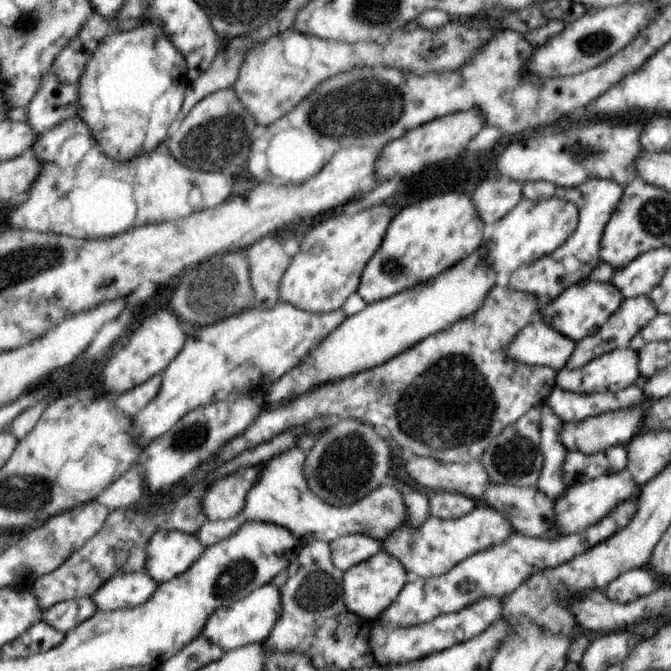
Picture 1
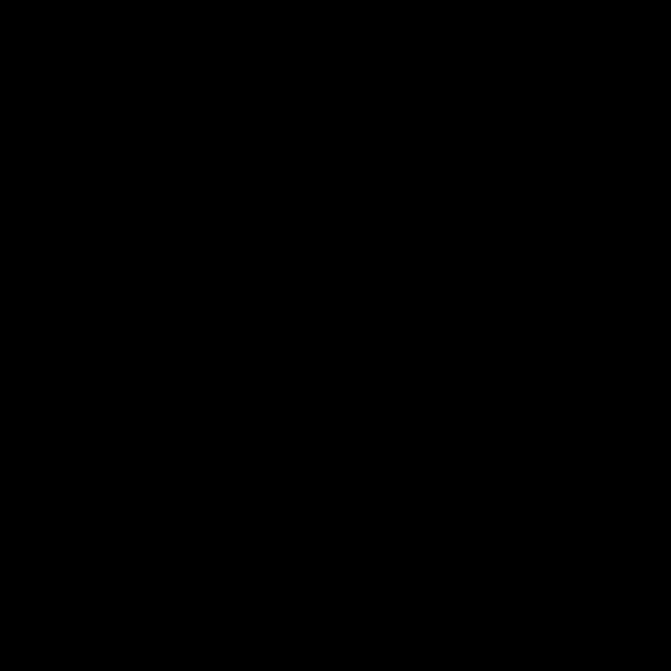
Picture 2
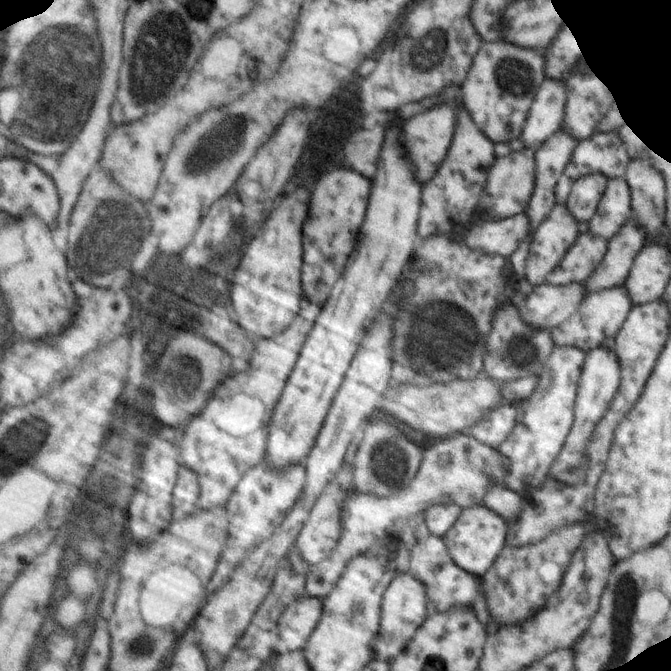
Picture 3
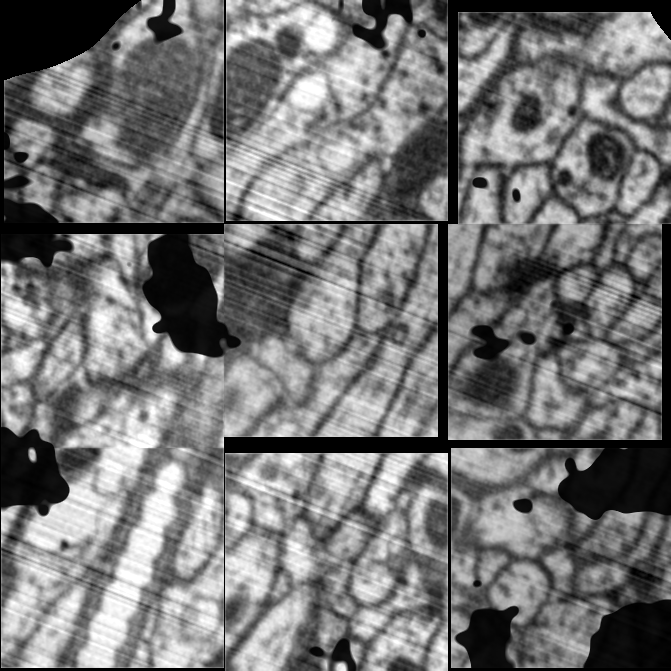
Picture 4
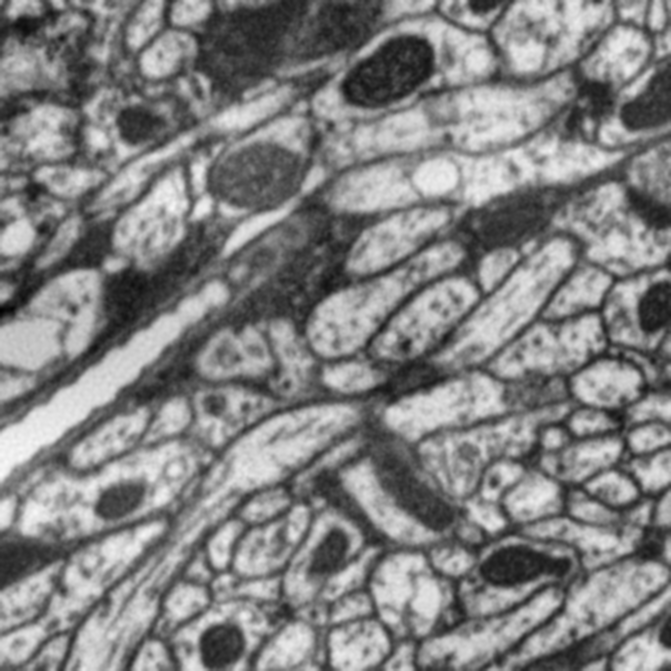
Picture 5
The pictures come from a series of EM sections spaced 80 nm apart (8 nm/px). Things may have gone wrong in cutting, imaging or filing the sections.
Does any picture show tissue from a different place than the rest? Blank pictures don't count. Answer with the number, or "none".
none

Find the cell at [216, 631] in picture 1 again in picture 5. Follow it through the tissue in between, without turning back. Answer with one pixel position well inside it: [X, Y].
[298, 642]

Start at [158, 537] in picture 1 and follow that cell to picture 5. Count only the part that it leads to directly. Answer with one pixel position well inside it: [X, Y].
[186, 600]

